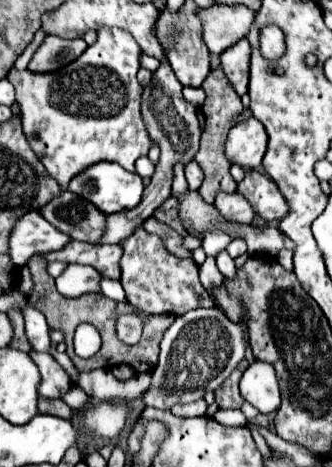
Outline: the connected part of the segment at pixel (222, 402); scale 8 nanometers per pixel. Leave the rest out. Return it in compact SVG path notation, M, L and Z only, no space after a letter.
M241 361L239 369L235 369L235 373L221 385L221 389L215 391L215 403L219 405L219 409L239 409L245 403L245 399L239 393L239 379L247 367L249 363Z

